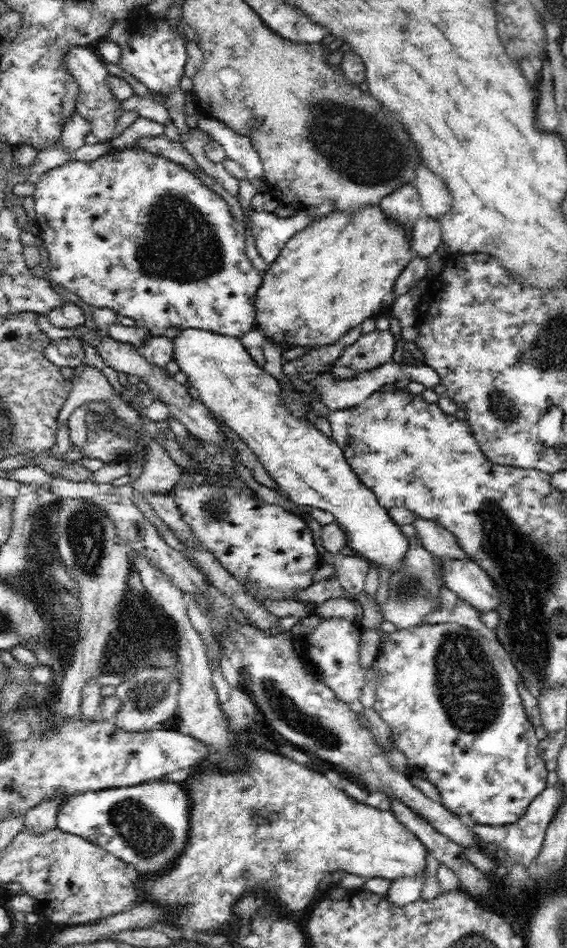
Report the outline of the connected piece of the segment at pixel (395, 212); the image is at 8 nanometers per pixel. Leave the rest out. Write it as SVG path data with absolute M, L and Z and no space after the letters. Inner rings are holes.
M412 182L400 184L396 190L384 196L380 203L386 214L401 220L410 231L418 214L422 213L419 192Z

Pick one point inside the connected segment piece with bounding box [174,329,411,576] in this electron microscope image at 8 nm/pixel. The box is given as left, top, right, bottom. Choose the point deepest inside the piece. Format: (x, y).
(309, 468)

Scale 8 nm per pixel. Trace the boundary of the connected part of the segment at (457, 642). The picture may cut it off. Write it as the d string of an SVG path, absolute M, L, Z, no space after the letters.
M460 623L420 624L408 628L397 628L394 633L388 635L388 640L381 646L372 667L377 670L376 694L372 707L390 729L392 746L405 753L407 764L414 773L423 775L436 786L438 798L446 809L471 824L490 825L496 828L514 824L526 816L534 799L548 787L546 780L548 780L549 771L539 751L541 740L537 737L534 724L528 720L528 713L523 700L520 699L516 687L516 675L505 668L502 661L490 649L490 642L484 636L463 627Z

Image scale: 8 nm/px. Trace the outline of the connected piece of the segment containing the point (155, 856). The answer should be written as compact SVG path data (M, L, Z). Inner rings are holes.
M152 780L132 788L122 787L71 796L61 804L57 827L66 833L95 843L96 846L126 864L132 864L140 878L146 880L150 877L162 876L178 862L180 858L178 854L184 852L190 838L190 810L192 810L192 801L186 784L174 780Z

